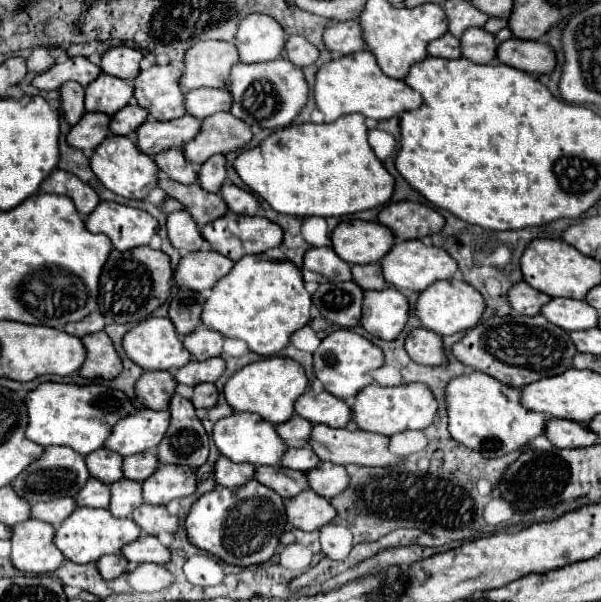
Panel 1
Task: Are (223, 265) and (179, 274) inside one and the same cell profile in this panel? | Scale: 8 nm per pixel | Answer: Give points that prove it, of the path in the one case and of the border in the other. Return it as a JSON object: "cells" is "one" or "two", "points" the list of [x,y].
{"cells":"one","points":[[224,262],[208,265]]}

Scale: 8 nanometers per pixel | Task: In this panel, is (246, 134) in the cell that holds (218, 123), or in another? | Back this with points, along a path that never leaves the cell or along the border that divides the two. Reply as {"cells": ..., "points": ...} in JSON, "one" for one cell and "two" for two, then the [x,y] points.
{"cells":"one","points":[[232,124]]}

